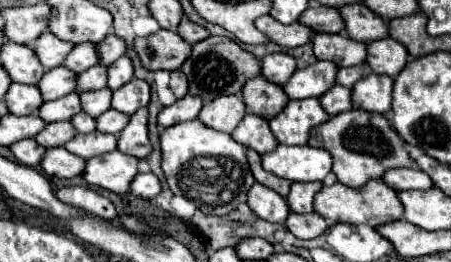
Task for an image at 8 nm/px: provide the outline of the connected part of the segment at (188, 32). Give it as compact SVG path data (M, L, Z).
M187 18L181 20L181 24L179 24L179 28L177 28L177 34L179 34L185 42L189 42L189 44L201 42L201 40L205 40L205 38L209 36L209 32L207 32L203 26L193 24L193 22L187 20Z

